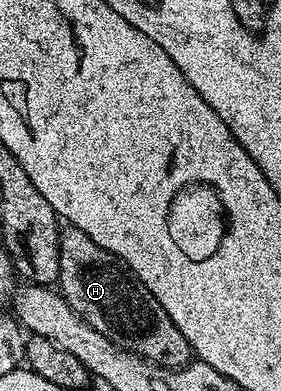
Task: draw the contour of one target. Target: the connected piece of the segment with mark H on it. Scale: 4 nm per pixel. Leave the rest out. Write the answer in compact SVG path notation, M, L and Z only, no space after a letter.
M64 225L59 232L59 259L61 272L57 289L85 324L97 328L113 344L168 370L178 370L192 361L189 340L169 320L169 312L157 304L153 292L137 281L134 272L101 248L101 244L93 244L76 226Z

